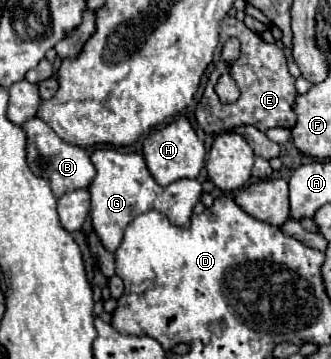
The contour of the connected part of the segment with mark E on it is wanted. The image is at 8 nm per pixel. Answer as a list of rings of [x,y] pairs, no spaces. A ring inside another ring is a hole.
[[[225,17],[221,21],[221,39],[219,39],[219,47],[215,51],[213,71],[209,75],[207,87],[213,87],[217,77],[225,71],[229,71],[231,77],[237,81],[241,95],[235,103],[221,105],[221,101],[215,93],[205,93],[199,107],[197,107],[197,123],[199,123],[201,129],[205,129],[207,133],[221,133],[223,129],[235,127],[235,121],[237,121],[237,125],[253,125],[253,127],[257,127],[259,131],[265,133],[271,127],[291,129],[295,125],[293,103],[295,103],[297,91],[295,91],[295,79],[287,71],[285,53],[277,45],[271,45],[271,43],[263,41],[255,31],[247,29],[245,23],[237,21],[235,17]],[[229,37],[237,37],[241,41],[241,55],[227,69],[227,65],[221,61],[221,47]]]

